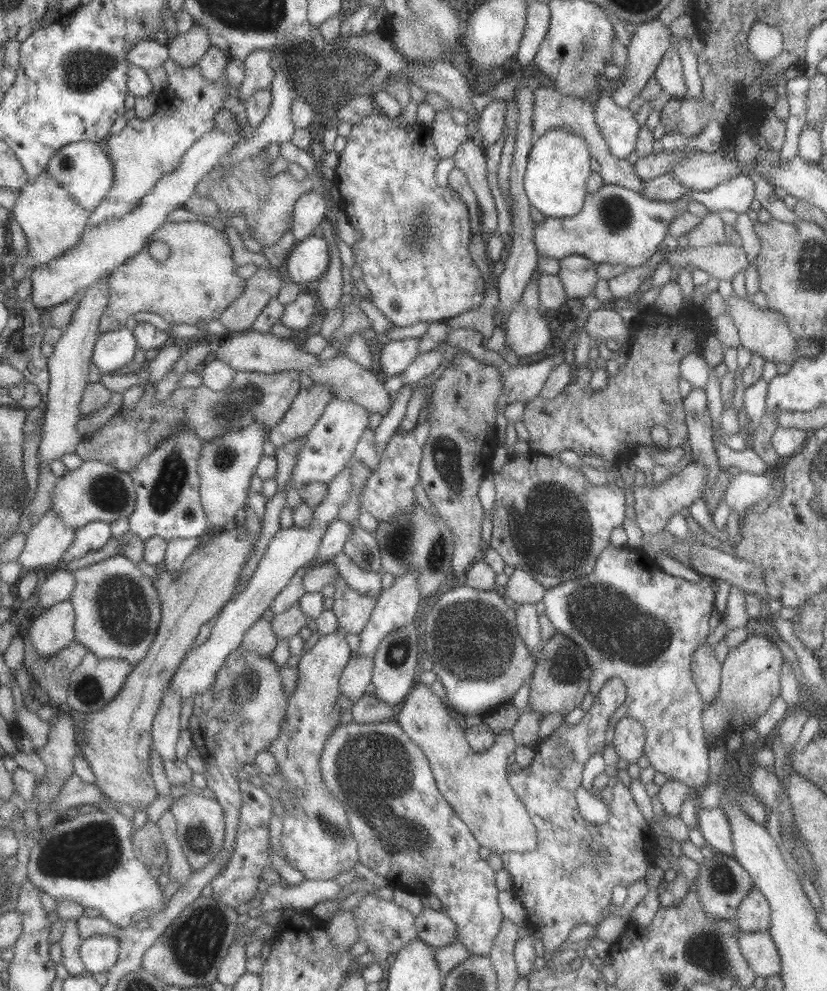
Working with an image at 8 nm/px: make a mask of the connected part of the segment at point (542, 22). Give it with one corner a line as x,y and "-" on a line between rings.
529,2
527,9
527,25
515,56
520,66
527,66
533,61
540,44
546,37
550,23
549,7
544,2

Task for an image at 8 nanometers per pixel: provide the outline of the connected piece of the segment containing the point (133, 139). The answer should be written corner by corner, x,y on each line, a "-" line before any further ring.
168,59
164,64
169,75
169,87
162,92
162,100
159,109
148,120
136,117
120,133
112,136
105,142
106,148
115,164
116,178
113,190
108,193
100,206
93,210
89,226
98,226
115,218
124,218
132,214
167,175
176,172
183,163
184,157
191,148
199,143
208,132
217,126
217,116
226,106
226,100
230,96
230,84
226,73
220,80
211,81
201,72
199,65
184,68
178,62

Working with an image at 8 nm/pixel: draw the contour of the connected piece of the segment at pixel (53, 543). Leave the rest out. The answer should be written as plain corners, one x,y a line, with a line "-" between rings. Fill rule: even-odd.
52,510
28,533
28,544
19,561
27,572
56,562
63,566
78,535
78,529
72,528
60,513

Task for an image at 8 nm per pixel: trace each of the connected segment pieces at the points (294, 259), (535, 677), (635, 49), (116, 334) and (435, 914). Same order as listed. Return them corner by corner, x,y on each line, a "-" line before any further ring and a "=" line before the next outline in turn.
318,232
303,240
291,253
291,258
284,268
285,278
290,282
306,286
309,282
318,281
330,269
330,244
=
556,632
537,653
535,670
529,680
529,709
536,714
554,714
563,716
580,706
584,695
589,692
589,680
592,676
583,650
567,636
=
658,18
637,26
627,47
628,64
626,64
626,68
620,74
620,86
618,88
613,87
612,90
611,99
620,108
628,108
629,104
642,92
642,89
653,77
673,38
670,28
664,27
664,24
=
122,327
100,335
93,362
102,374
126,371
130,362
134,362
138,349
139,340
135,331
=
428,904
414,919
414,927
419,938
436,950
454,945
461,937
458,923
448,913
432,909

